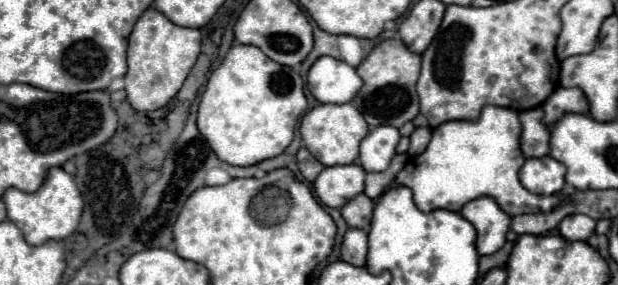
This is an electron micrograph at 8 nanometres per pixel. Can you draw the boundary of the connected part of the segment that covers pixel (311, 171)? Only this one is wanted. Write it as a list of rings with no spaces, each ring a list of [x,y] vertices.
[[[301,148],[301,150],[297,152],[297,164],[299,164],[301,174],[303,174],[305,180],[309,180],[309,182],[315,182],[315,176],[319,176],[319,172],[323,170],[323,164],[317,162],[317,160],[309,154],[307,148]]]

